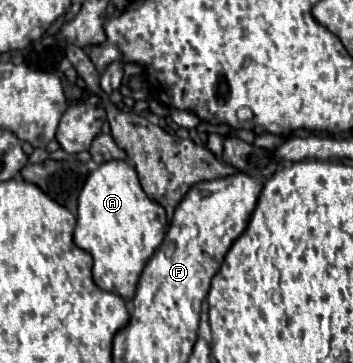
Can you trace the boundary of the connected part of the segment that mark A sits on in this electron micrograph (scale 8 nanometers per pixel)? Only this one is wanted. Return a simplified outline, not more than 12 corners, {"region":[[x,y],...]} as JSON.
{"region":[[111,160],[79,194],[75,244],[131,300],[167,216]]}

